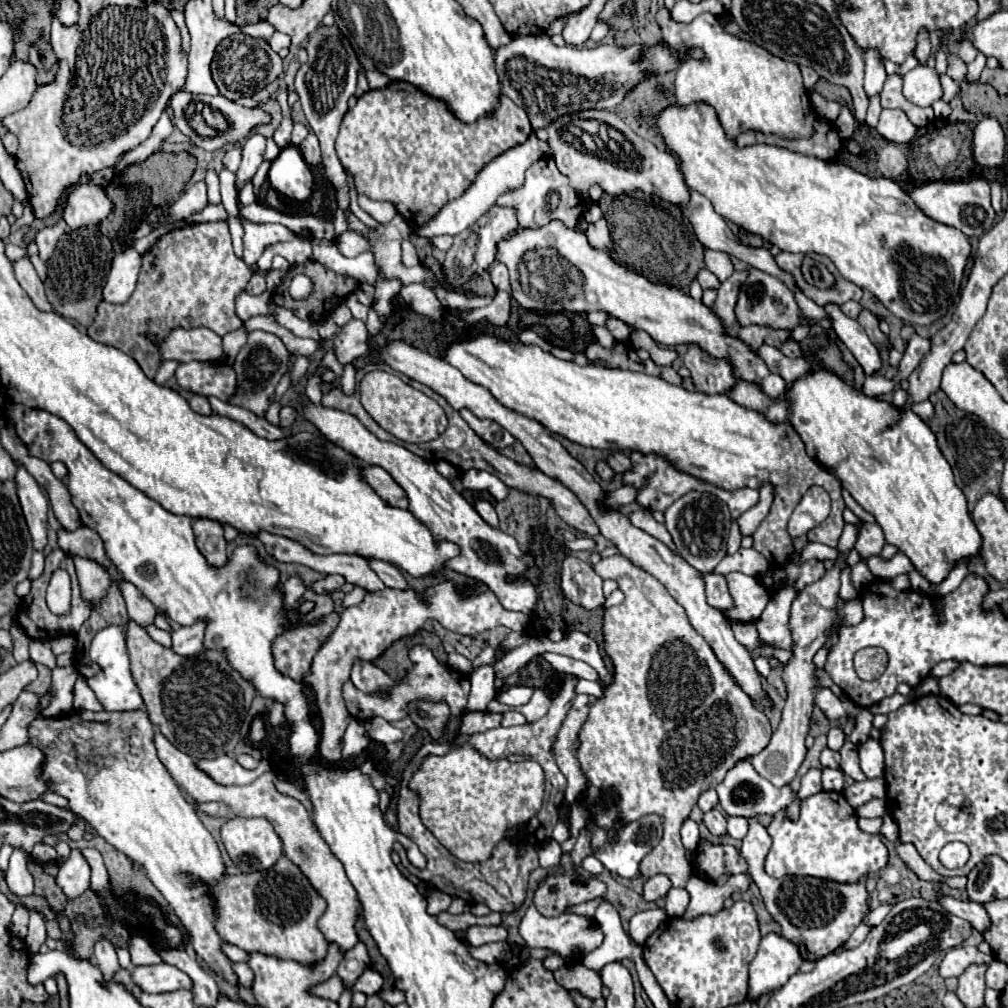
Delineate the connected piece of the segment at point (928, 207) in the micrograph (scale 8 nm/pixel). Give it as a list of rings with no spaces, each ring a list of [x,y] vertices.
[[[984,179],[970,181],[924,181],[908,189],[914,203],[934,221],[960,229],[968,237],[982,237],[992,229],[996,221],[996,211],[990,205],[990,187]]]

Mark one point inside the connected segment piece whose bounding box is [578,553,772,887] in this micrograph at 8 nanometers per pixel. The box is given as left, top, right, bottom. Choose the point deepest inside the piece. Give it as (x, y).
(659, 737)

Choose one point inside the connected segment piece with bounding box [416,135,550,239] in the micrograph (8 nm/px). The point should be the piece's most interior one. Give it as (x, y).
(506, 172)

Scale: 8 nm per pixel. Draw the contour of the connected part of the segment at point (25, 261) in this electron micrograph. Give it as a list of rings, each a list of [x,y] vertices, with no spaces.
[[[28,257],[14,261],[14,273],[16,273],[18,283],[30,295],[30,299],[38,305],[38,309],[52,309],[52,305],[46,301],[46,295],[44,295],[44,283],[40,281],[40,277]]]

